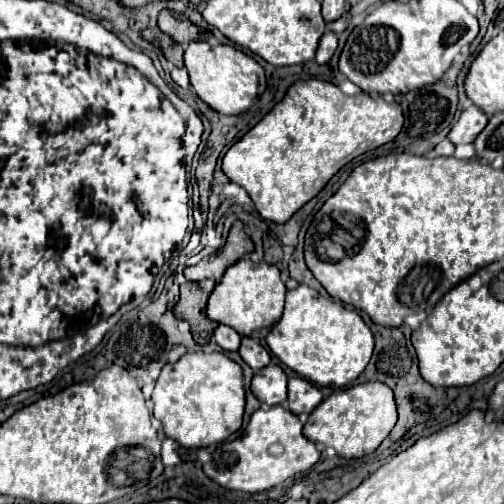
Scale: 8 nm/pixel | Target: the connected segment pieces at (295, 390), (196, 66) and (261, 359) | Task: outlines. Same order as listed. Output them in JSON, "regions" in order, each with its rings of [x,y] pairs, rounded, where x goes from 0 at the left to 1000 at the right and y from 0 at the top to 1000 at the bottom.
{"regions":[[[[599,748],[571,756],[571,808],[587,823],[615,823],[639,796],[635,772]]],[[[385,81],[365,101],[365,125],[389,188],[440,228],[476,228],[512,192],[512,125],[460,89],[421,93],[409,81]]],[[[480,669],[480,681],[476,681],[472,700],[476,700],[476,708],[480,708],[504,736],[512,736],[512,732],[520,732],[520,728],[528,728],[528,724],[536,720],[532,696],[528,696],[512,677],[504,677],[504,673],[496,673],[496,669]]]]}

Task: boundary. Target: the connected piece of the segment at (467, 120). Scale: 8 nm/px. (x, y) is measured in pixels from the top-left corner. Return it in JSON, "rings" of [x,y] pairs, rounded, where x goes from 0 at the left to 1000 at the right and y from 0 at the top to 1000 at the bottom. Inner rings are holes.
{"rings":[[[929,212],[925,220],[917,220],[909,244],[897,252],[897,260],[889,264],[889,276],[901,284],[901,288],[913,288],[913,284],[937,284],[948,264],[964,252],[964,240],[968,232],[948,216],[948,212]]]}

